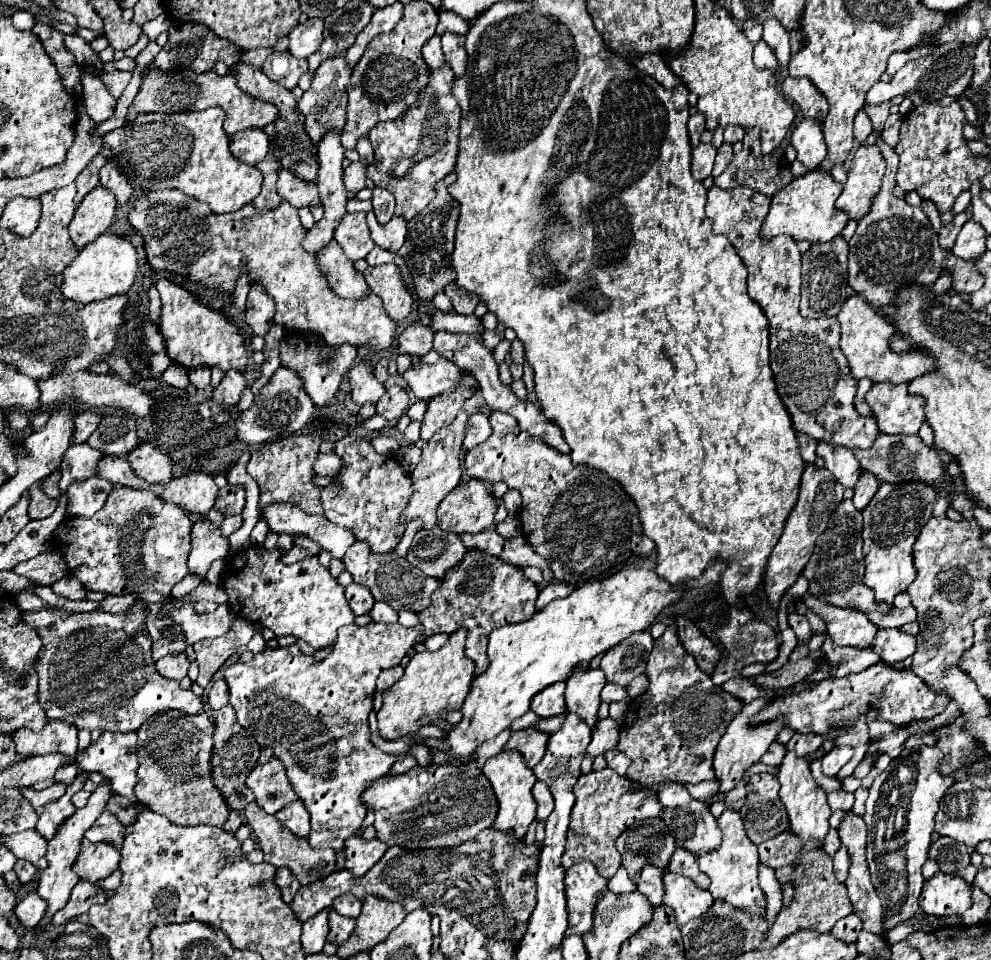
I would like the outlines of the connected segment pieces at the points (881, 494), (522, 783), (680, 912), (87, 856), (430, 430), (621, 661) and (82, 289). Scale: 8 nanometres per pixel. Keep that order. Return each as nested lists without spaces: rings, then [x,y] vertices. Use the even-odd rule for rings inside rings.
[[[882,483],[878,493],[872,497],[870,505],[862,511],[864,515],[864,585],[874,591],[876,601],[894,605],[894,597],[904,593],[908,585],[916,579],[916,569],[912,563],[912,545],[920,529],[932,517],[932,505],[938,493],[926,483]]]
[[[502,751],[484,765],[482,773],[486,773],[498,799],[498,815],[496,815],[496,821],[492,823],[492,829],[512,831],[512,845],[524,841],[530,823],[536,819],[536,801],[532,797],[532,787],[536,783],[536,777],[532,769],[526,767],[518,751]]]
[[[666,871],[664,873],[664,905],[674,909],[676,921],[682,927],[686,921],[704,915],[714,899],[712,893],[696,887],[688,877]]]
[[[84,839],[82,849],[74,861],[74,871],[82,881],[98,883],[118,869],[120,851],[106,843],[88,843]]]
[[[462,369],[462,381],[458,386],[440,397],[432,397],[428,401],[428,409],[422,421],[422,441],[428,441],[438,429],[450,425],[456,413],[462,409],[464,401],[470,399],[477,390],[478,382],[468,370]]]
[[[650,631],[634,633],[632,637],[616,643],[602,657],[600,669],[610,683],[618,683],[626,687],[636,675],[642,675],[646,669],[646,659],[654,647],[654,639]]]
[[[104,233],[92,243],[88,243],[78,257],[64,269],[64,279],[60,285],[60,291],[66,299],[72,299],[76,303],[90,303],[90,301],[100,301],[112,295],[124,295],[136,275],[136,249],[132,243],[124,237]]]

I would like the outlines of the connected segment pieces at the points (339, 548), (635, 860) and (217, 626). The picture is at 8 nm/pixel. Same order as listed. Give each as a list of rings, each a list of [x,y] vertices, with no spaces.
[[[276,501],[266,505],[262,511],[270,531],[306,535],[314,539],[322,549],[330,551],[332,557],[338,557],[338,559],[342,559],[348,547],[356,541],[356,537],[352,537],[348,529],[322,519],[322,515],[308,515],[292,503]]]
[[[656,817],[626,829],[616,839],[616,849],[622,855],[622,867],[626,867],[628,877],[638,881],[640,871],[646,863],[666,869],[676,843],[664,821]]]
[[[190,596],[182,599],[174,599],[177,607],[166,613],[166,617],[170,617],[172,621],[176,621],[176,625],[180,625],[184,629],[186,635],[186,643],[194,645],[200,639],[206,637],[220,637],[224,633],[230,631],[234,615],[230,613],[228,605],[220,605],[214,613],[208,615],[198,615],[194,611],[194,604]]]

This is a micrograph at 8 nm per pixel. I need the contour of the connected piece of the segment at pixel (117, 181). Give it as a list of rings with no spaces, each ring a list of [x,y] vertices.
[[[108,161],[100,169],[100,183],[116,195],[118,205],[128,203],[128,199],[130,199],[130,195],[134,191],[132,185],[130,185],[130,181],[128,181],[128,177],[118,169],[118,165],[114,161]]]

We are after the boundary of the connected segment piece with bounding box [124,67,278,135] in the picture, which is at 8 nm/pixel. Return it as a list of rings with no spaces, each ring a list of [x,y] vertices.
[[[152,67],[138,89],[138,95],[134,97],[134,103],[128,109],[128,117],[124,125],[132,125],[138,113],[178,113],[178,109],[208,109],[208,107],[222,107],[226,111],[224,131],[228,135],[234,135],[248,127],[266,127],[276,119],[276,105],[264,103],[260,99],[254,99],[248,93],[242,93],[236,87],[236,79],[228,75],[218,75],[216,69],[210,69],[208,73],[166,73],[156,67]]]

